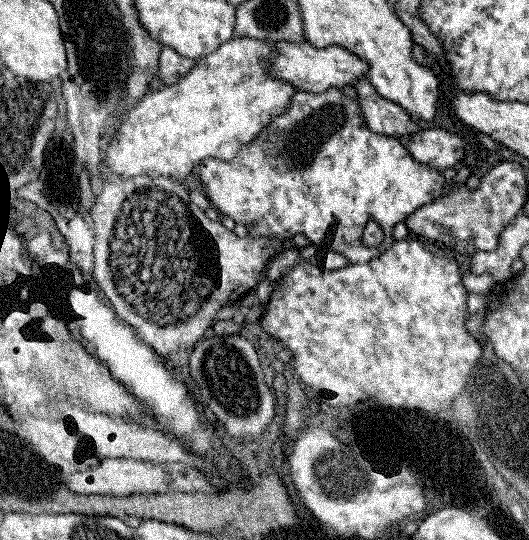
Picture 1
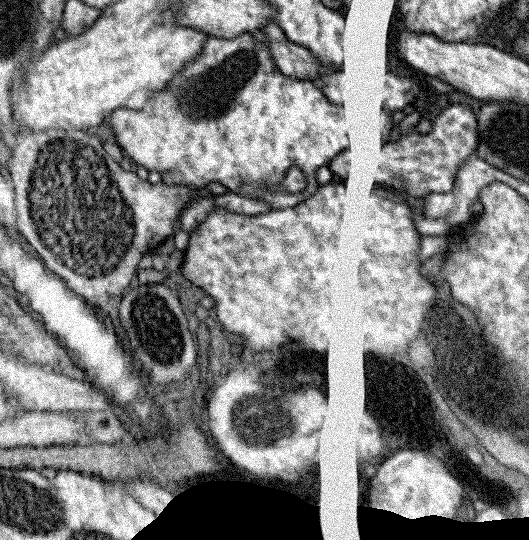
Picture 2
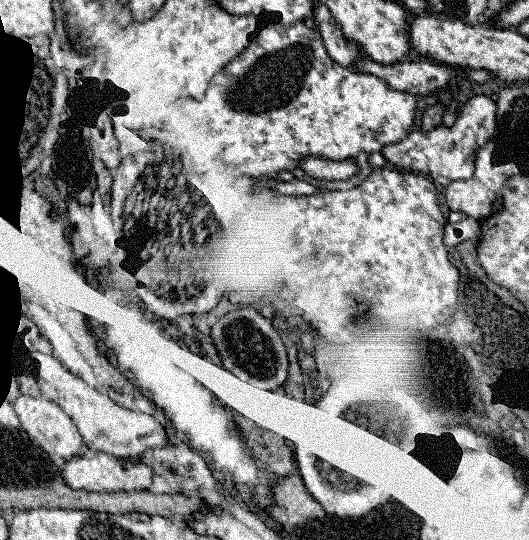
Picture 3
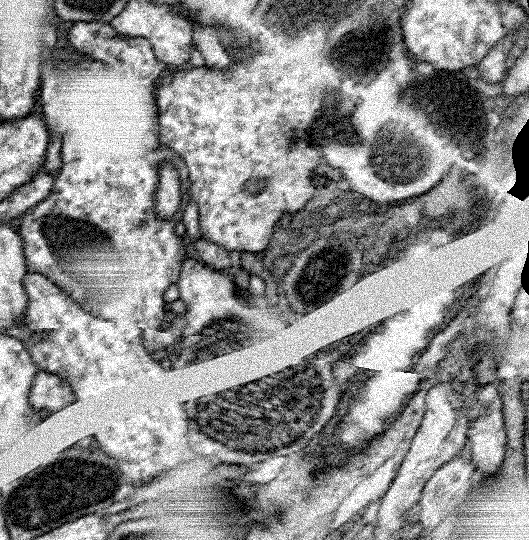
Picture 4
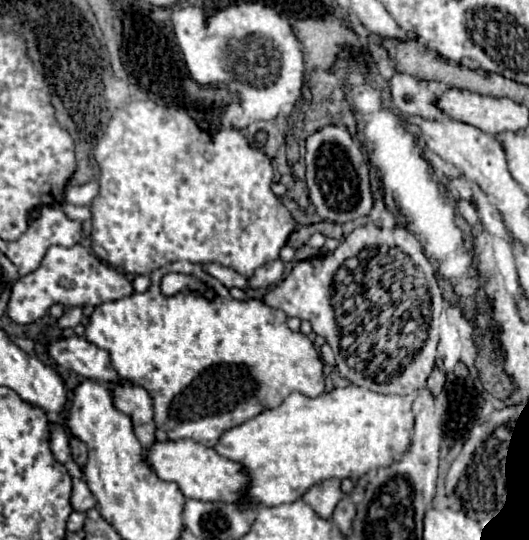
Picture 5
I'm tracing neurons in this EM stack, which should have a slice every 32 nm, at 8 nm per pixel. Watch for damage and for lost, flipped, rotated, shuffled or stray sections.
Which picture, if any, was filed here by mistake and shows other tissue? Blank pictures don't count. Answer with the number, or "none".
none

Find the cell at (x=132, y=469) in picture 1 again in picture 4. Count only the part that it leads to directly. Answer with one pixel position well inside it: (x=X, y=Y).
(x=487, y=445)

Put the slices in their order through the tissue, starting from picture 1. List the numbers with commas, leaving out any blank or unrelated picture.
1, 2, 5, 3, 4

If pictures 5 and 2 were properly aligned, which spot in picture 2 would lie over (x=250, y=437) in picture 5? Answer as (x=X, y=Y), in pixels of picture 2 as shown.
(x=169, y=55)

